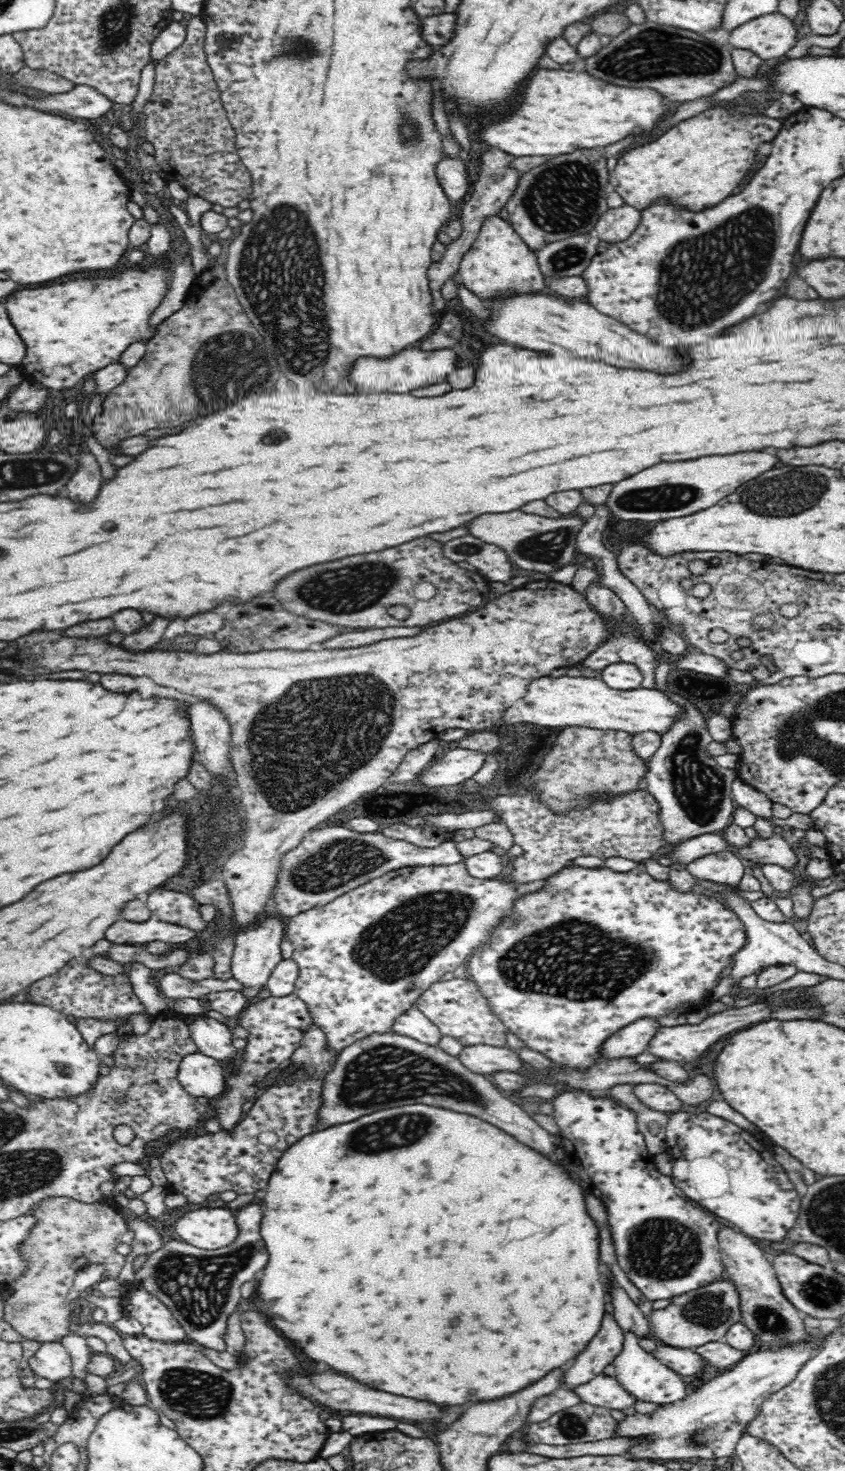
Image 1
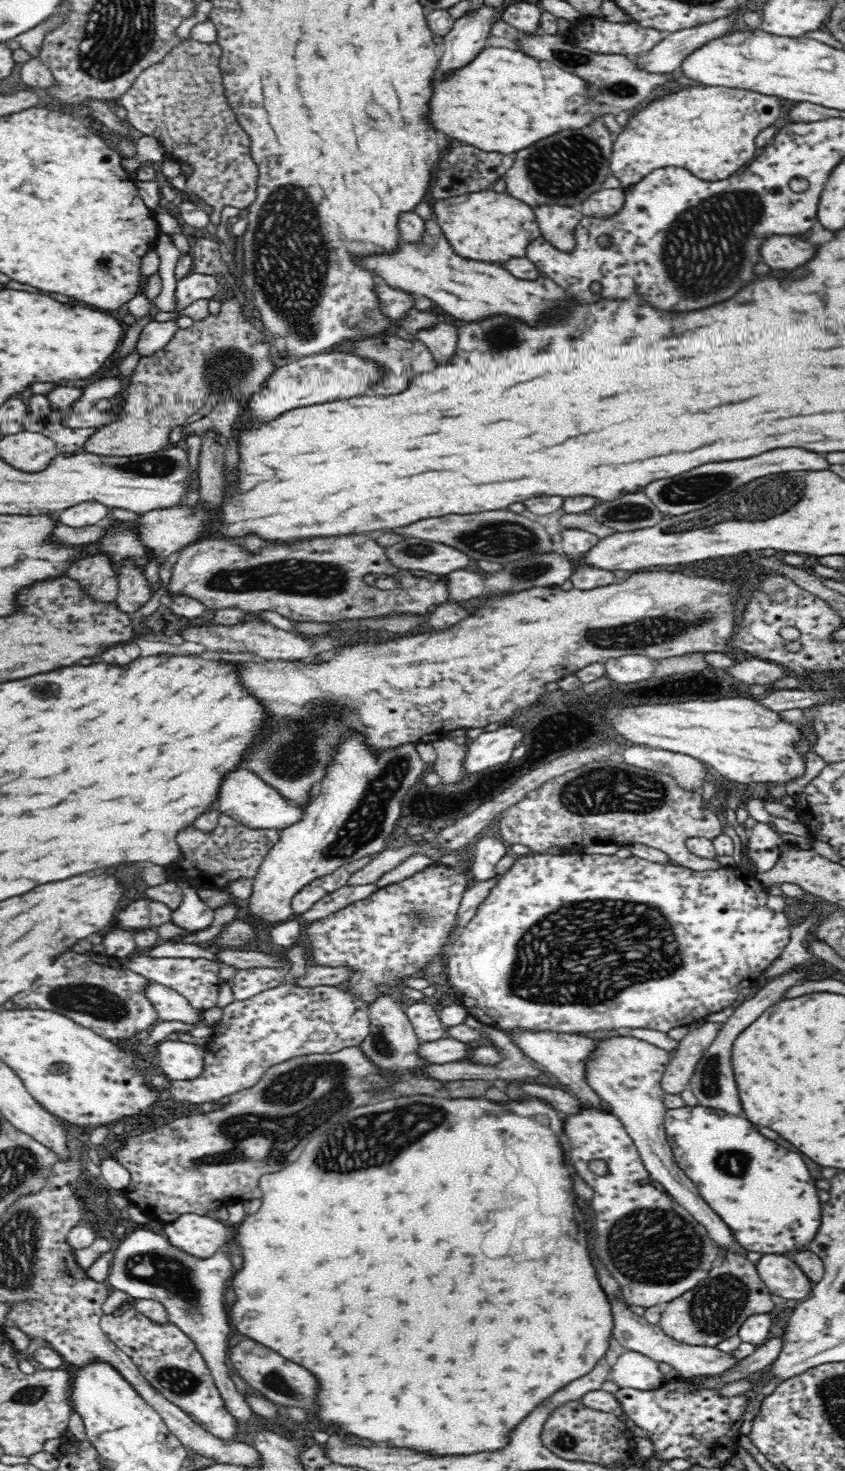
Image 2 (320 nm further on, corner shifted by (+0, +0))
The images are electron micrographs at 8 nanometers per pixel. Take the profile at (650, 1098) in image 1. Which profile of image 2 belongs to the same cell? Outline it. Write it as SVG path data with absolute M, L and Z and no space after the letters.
M706 1021L702 1023L702 1026L682 1037L661 1080L664 1092L680 1094L685 1088L688 1088L696 1065L700 1062L706 1049L714 1042L721 1025Z

